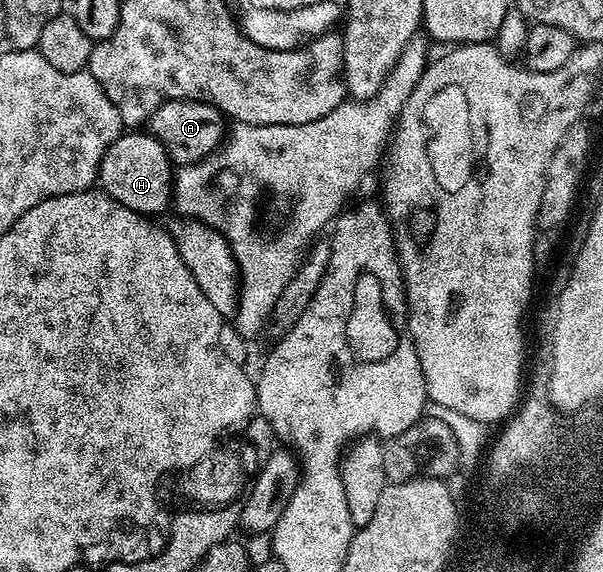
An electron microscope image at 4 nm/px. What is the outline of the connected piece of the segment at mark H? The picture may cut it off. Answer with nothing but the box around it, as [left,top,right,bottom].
[98,132,175,216]

